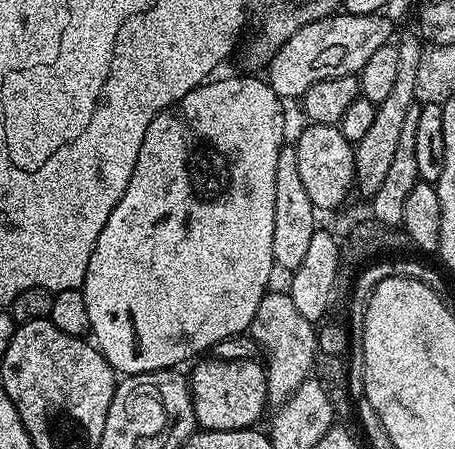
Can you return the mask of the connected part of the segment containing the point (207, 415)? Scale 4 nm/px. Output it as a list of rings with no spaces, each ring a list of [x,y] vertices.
[[[201,358],[193,366],[193,373],[188,373],[187,379],[189,390],[193,394],[193,409],[198,429],[226,432],[252,428],[258,423],[256,420],[264,414],[265,408],[267,409],[267,378],[264,367],[256,359]]]

